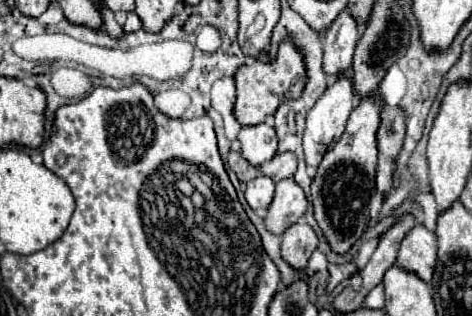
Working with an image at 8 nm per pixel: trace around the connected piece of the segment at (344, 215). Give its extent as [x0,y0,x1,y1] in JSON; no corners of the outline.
[312,93,384,253]

